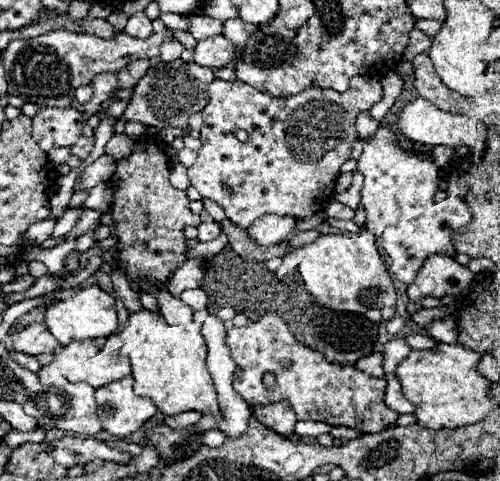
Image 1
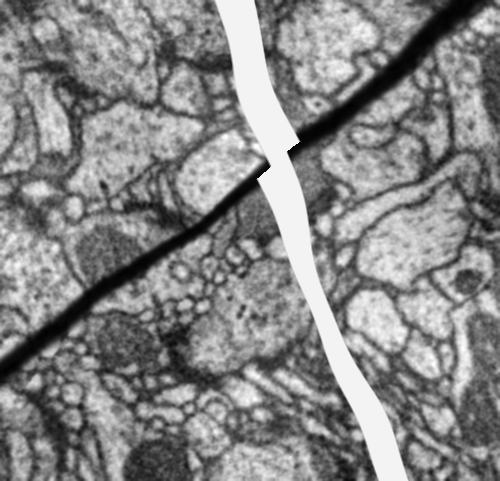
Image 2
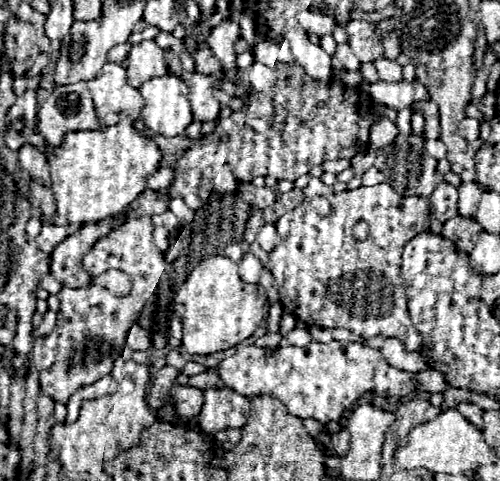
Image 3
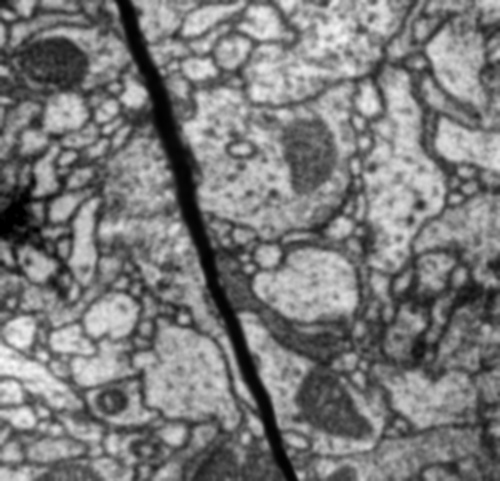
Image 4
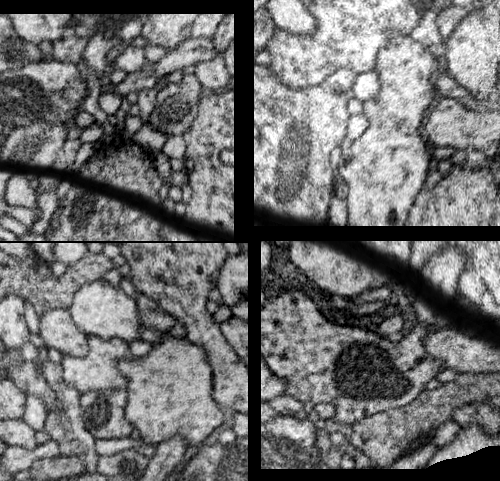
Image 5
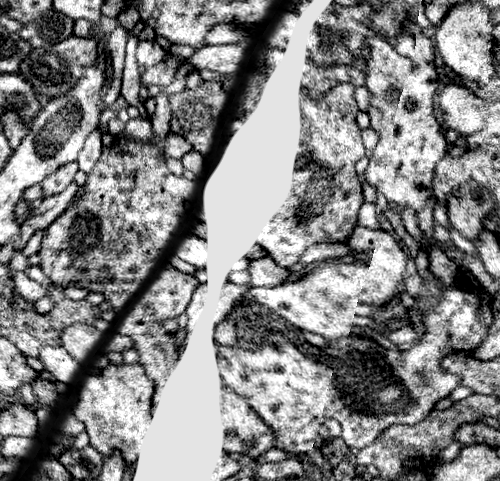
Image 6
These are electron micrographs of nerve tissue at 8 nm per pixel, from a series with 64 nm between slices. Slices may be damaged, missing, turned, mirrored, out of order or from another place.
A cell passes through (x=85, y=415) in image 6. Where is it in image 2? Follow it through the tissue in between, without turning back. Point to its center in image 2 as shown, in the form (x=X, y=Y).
(x=413, y=241)

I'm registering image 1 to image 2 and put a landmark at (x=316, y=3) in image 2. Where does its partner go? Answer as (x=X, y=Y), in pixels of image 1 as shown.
(x=481, y=401)

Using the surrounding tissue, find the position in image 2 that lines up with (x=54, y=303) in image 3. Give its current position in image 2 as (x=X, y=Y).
(x=423, y=81)

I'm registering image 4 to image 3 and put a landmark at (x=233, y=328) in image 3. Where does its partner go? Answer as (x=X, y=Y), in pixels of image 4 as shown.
(x=333, y=271)

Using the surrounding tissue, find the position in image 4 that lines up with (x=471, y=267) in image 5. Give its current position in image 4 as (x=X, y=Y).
(x=479, y=252)

